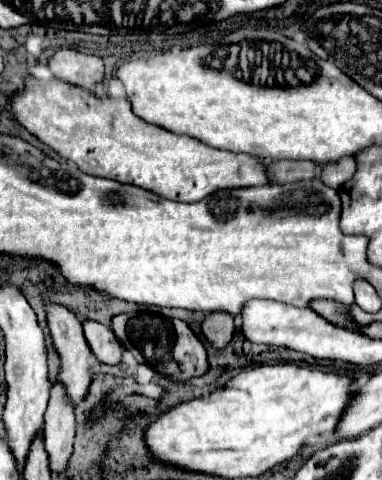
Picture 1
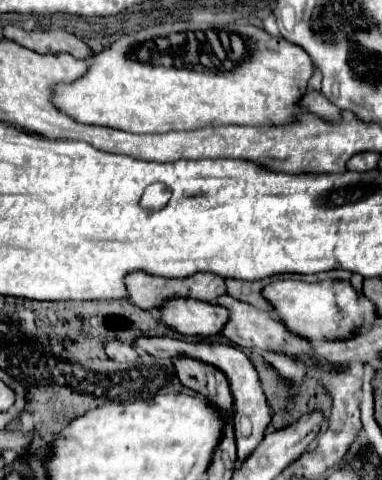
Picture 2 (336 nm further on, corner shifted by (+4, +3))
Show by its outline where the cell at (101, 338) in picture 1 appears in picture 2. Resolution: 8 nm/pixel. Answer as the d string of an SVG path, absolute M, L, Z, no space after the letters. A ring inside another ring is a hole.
M142 336L136 340L136 346L144 348L148 354L152 356L162 356L162 358L180 358L180 356L186 356L186 358L194 358L194 360L200 360L204 364L210 364L214 368L218 368L220 372L224 372L228 384L230 384L230 390L232 390L232 396L234 396L234 422L236 422L236 446L238 446L238 460L244 460L244 456L248 456L248 452L252 452L260 440L264 438L264 432L270 424L270 408L266 404L266 396L262 392L262 386L260 386L260 378L252 366L252 362L248 360L248 356L232 346L232 344L224 344L224 342L190 342L190 340L182 340L182 338L168 338L168 336Z

